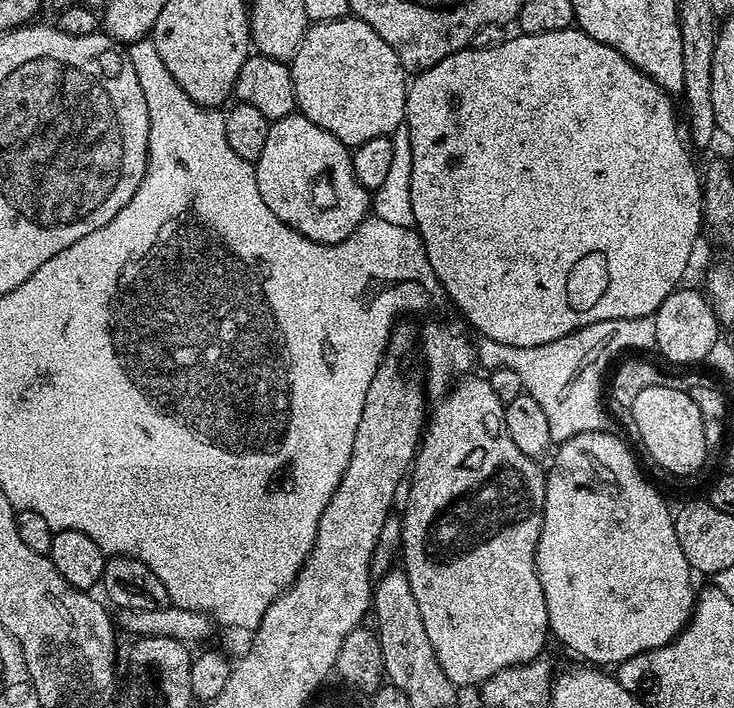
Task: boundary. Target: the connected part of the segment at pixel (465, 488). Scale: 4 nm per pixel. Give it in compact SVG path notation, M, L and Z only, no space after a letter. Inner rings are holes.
M468 374L463 378L457 379L452 387L448 390L448 395L439 401L440 404L436 409L431 409L430 415L426 420L426 427L422 433L420 447L416 450L416 459L410 469L410 479L406 484L406 492L408 488L408 501L404 504L404 516L400 520L400 539L399 547L404 547L404 564L402 571L406 574L406 578L410 582L410 591L414 593L414 602L418 602L418 614L422 614L422 626L426 626L426 638L430 638L430 646L434 646L434 654L436 661L442 666L442 670L446 674L446 678L450 678L450 682L457 686L463 684L473 684L479 686L484 681L489 680L494 674L498 674L502 670L512 668L515 664L528 664L531 660L537 659L541 655L540 652L544 648L544 643L550 640L550 629L548 627L548 611L546 610L546 598L542 594L542 586L538 582L538 570L536 569L536 547L538 546L538 538L542 534L542 522L544 521L544 478L545 469L532 460L526 454L522 454L522 450L518 450L518 446L514 446L514 441L510 439L510 430L506 430L506 418L504 417L504 405L498 398L498 394L494 394L494 389L490 386L490 382L483 375Z

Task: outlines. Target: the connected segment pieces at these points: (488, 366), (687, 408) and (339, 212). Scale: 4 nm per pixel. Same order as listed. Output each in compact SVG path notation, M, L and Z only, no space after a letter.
M650 316L594 322L562 338L554 338L554 342L542 342L542 346L506 346L485 336L480 336L477 341L474 344L476 364L488 372L499 368L514 370L525 393L532 396L546 413L546 422L550 422L550 438L554 442L563 442L578 434L601 431L605 427L606 373L610 365L624 354L619 352L627 348L652 350L656 347L654 319Z
M646 386L646 390L641 390L638 398L634 398L630 415L649 458L658 467L676 476L688 476L698 471L704 459L710 456L700 408L688 392L670 386Z
M293 114L273 120L269 123L266 134L266 146L262 146L262 154L255 160L256 185L258 194L262 194L262 202L270 206L270 210L280 221L295 228L319 244L337 244L342 242L369 215L369 189L358 182L352 169L352 153L349 148L334 134L322 130L322 126L314 126L306 117Z

